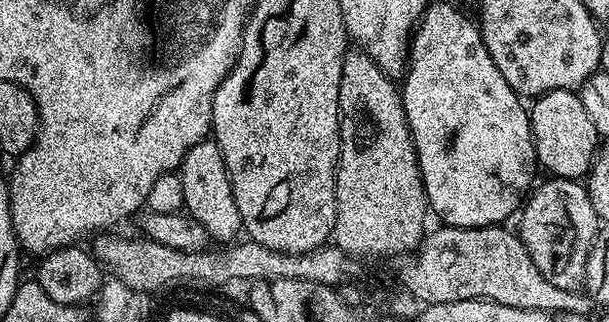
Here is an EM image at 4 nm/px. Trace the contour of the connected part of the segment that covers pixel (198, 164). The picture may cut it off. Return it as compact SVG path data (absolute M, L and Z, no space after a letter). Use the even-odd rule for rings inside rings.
M207 140L193 146L184 156L180 173L184 184L185 213L198 221L211 239L219 238L222 244L237 239L242 230L240 208L236 208L236 196L232 196L232 184L218 145L213 140Z

